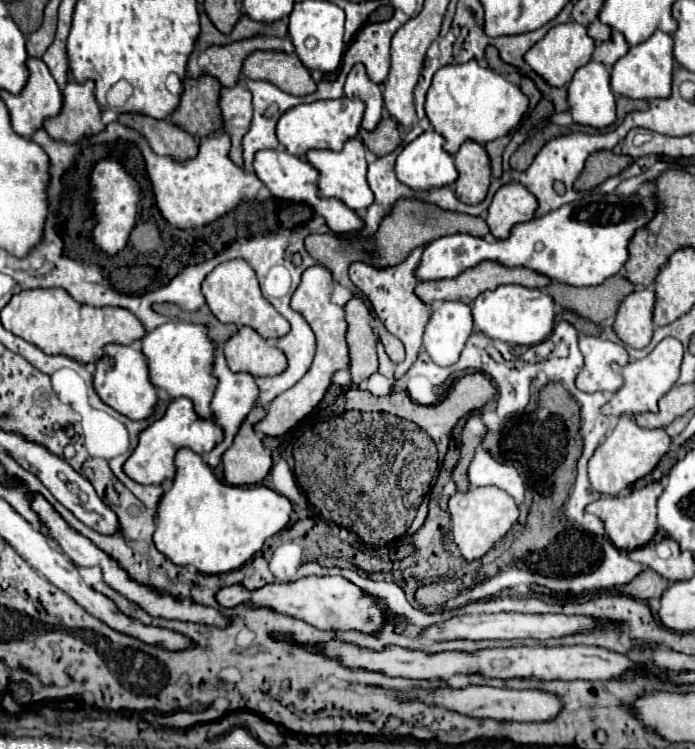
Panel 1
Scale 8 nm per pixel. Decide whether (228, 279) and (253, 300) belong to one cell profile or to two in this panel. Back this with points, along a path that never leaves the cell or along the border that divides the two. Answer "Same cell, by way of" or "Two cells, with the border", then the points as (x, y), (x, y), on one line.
Same cell, by way of (236, 293)

